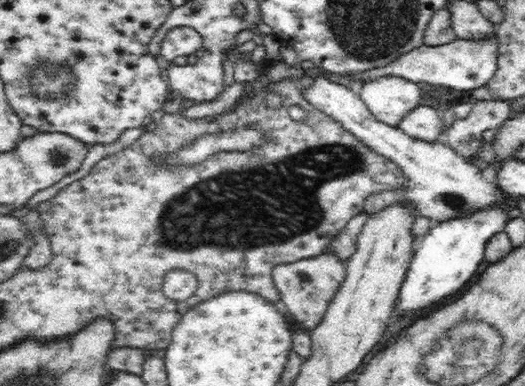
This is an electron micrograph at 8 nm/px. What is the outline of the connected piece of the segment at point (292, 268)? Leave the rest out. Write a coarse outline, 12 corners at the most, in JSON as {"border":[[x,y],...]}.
{"border":[[330,251],[275,265],[280,306],[314,329],[340,289],[346,261]]}

